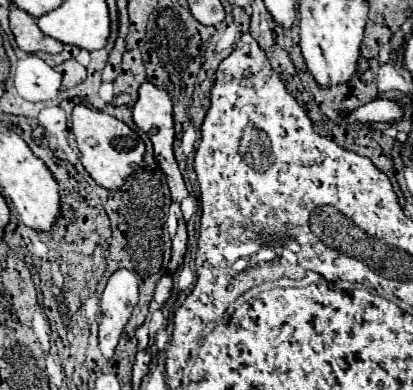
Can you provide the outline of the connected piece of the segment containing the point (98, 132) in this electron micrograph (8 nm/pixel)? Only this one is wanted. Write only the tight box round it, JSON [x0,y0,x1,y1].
[71,105,145,189]

